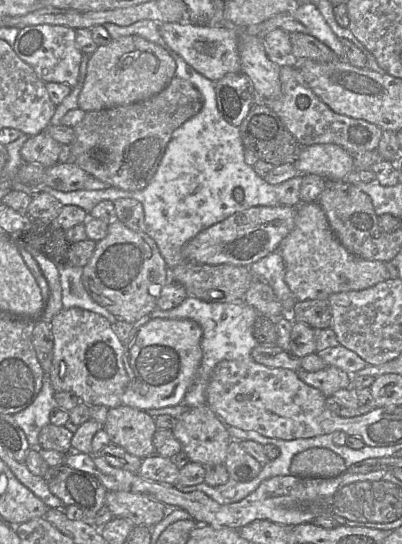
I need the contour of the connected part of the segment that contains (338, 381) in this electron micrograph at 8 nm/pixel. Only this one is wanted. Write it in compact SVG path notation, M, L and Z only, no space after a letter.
M327 365L316 372L301 369L297 374L300 380L320 390L326 398L330 398L340 389L351 388L350 375L335 366Z

